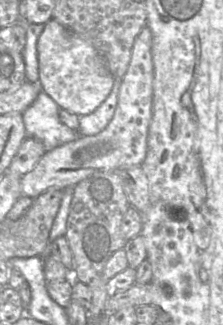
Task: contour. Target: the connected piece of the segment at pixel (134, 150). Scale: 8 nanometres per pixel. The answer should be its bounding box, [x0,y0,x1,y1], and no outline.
[21,25,154,199]

